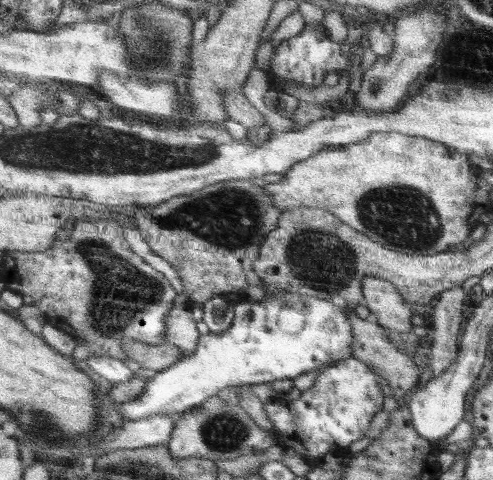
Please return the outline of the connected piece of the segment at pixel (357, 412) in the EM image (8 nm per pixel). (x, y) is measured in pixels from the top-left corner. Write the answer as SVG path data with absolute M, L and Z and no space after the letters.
M350 357L320 372L312 387L305 389L298 399L286 401L285 406L284 401L266 403L266 414L277 428L276 445L286 450L293 449L304 459L311 460L323 458L337 447L347 449L355 441L361 440L366 435L372 418L383 410L384 394L378 388L378 379L376 370L365 362Z

